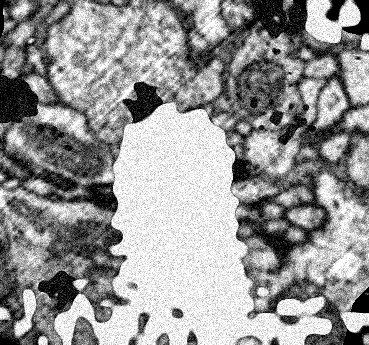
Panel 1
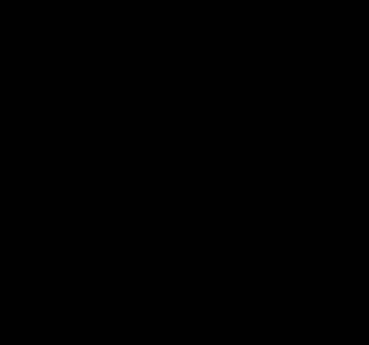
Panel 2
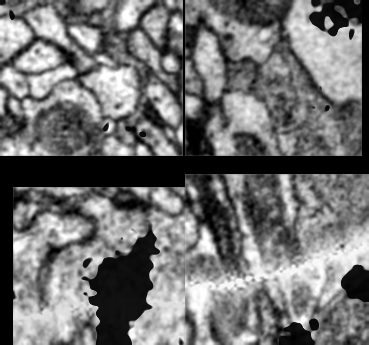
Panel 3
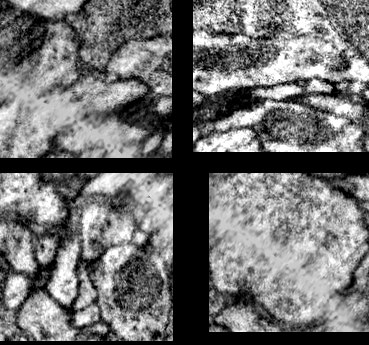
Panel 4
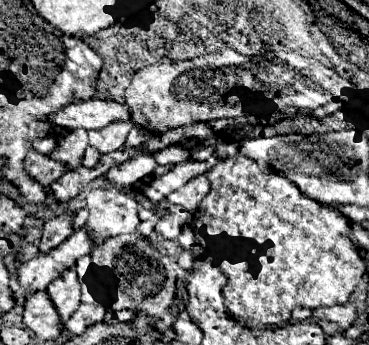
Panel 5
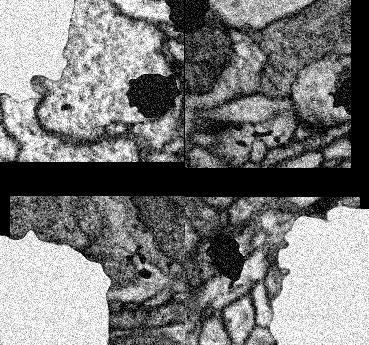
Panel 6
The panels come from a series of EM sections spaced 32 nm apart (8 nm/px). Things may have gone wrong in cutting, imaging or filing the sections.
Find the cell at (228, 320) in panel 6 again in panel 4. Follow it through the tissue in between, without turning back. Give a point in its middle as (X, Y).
(63, 287)

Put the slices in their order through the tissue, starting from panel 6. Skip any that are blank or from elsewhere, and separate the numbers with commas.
6, 5, 3, 1, 4

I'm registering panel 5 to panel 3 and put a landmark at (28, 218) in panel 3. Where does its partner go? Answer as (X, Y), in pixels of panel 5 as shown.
(190, 332)

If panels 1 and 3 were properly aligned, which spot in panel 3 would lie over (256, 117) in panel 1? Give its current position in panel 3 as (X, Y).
(89, 118)

